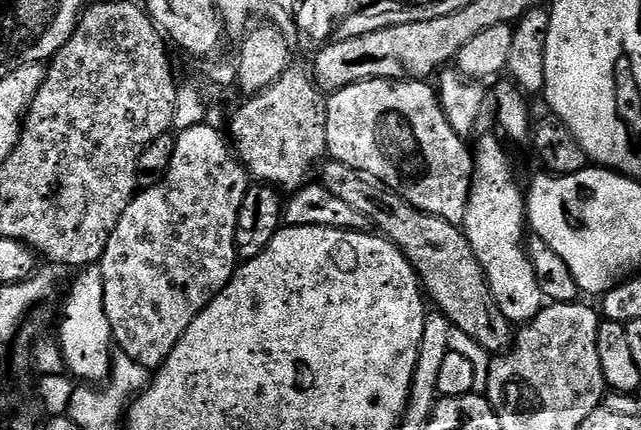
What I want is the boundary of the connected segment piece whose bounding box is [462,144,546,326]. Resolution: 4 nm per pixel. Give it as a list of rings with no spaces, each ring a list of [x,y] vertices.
[[[484,144],[475,149],[472,193],[462,227],[486,274],[498,310],[513,326],[523,326],[534,319],[546,307],[546,301],[526,247],[526,192],[516,181],[512,160],[500,144]]]

